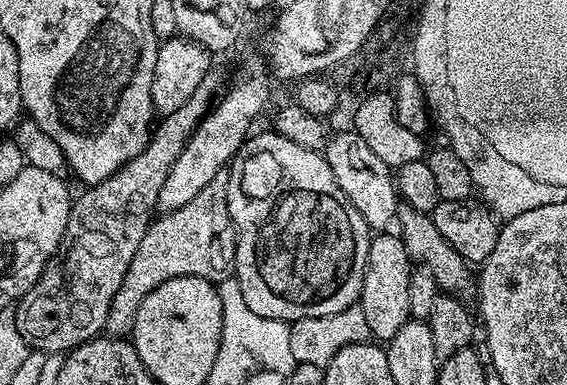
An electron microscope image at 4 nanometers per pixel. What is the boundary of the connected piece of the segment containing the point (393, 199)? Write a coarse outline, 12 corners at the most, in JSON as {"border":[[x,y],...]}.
{"border":[[353,131],[324,156],[352,207],[374,231],[395,224],[395,174]]}

